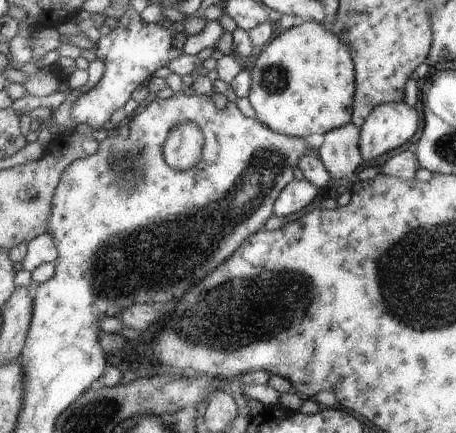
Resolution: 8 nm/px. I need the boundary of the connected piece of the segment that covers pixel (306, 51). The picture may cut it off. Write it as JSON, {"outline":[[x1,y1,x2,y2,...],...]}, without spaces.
{"outline":[[299,22,276,37,256,58,250,68,252,92,248,100,256,113,256,119,268,128,298,138,308,138,311,134,328,134,332,130,352,123,355,103,356,64,352,48,342,38,332,34,332,30,320,22]]}

